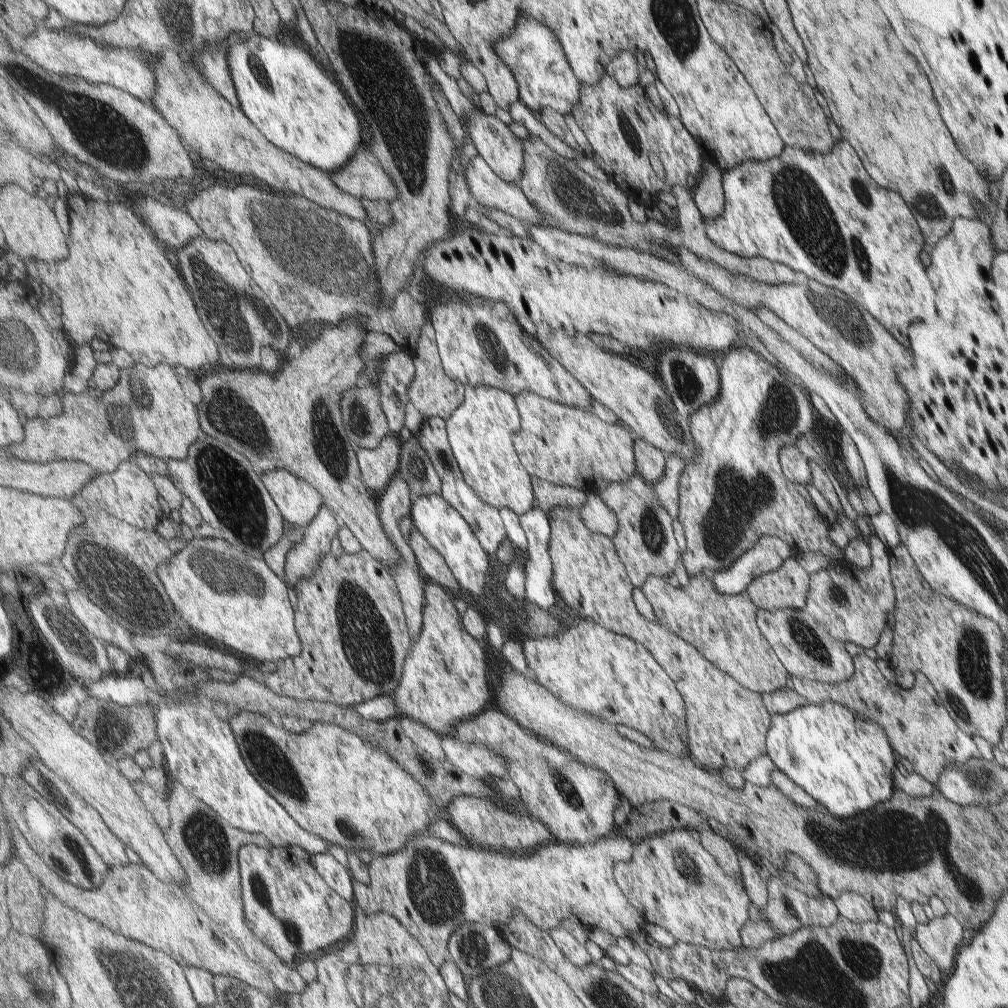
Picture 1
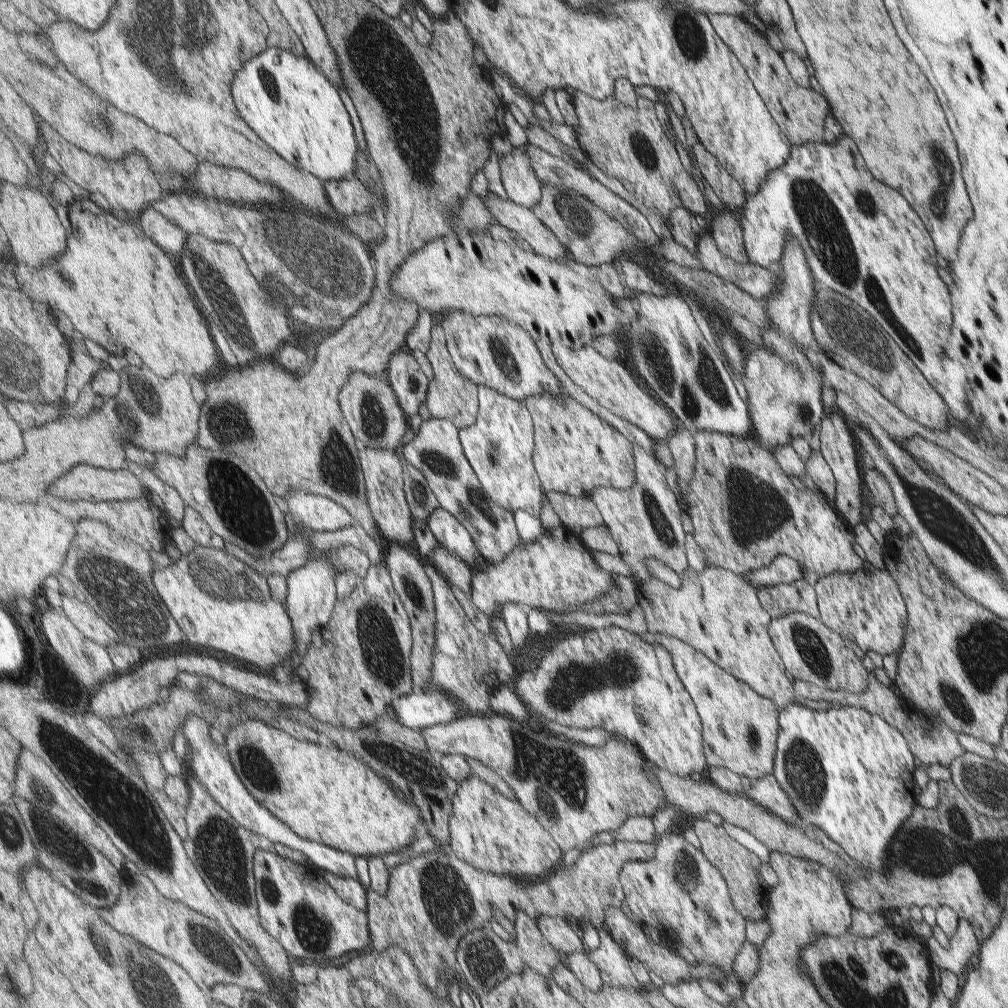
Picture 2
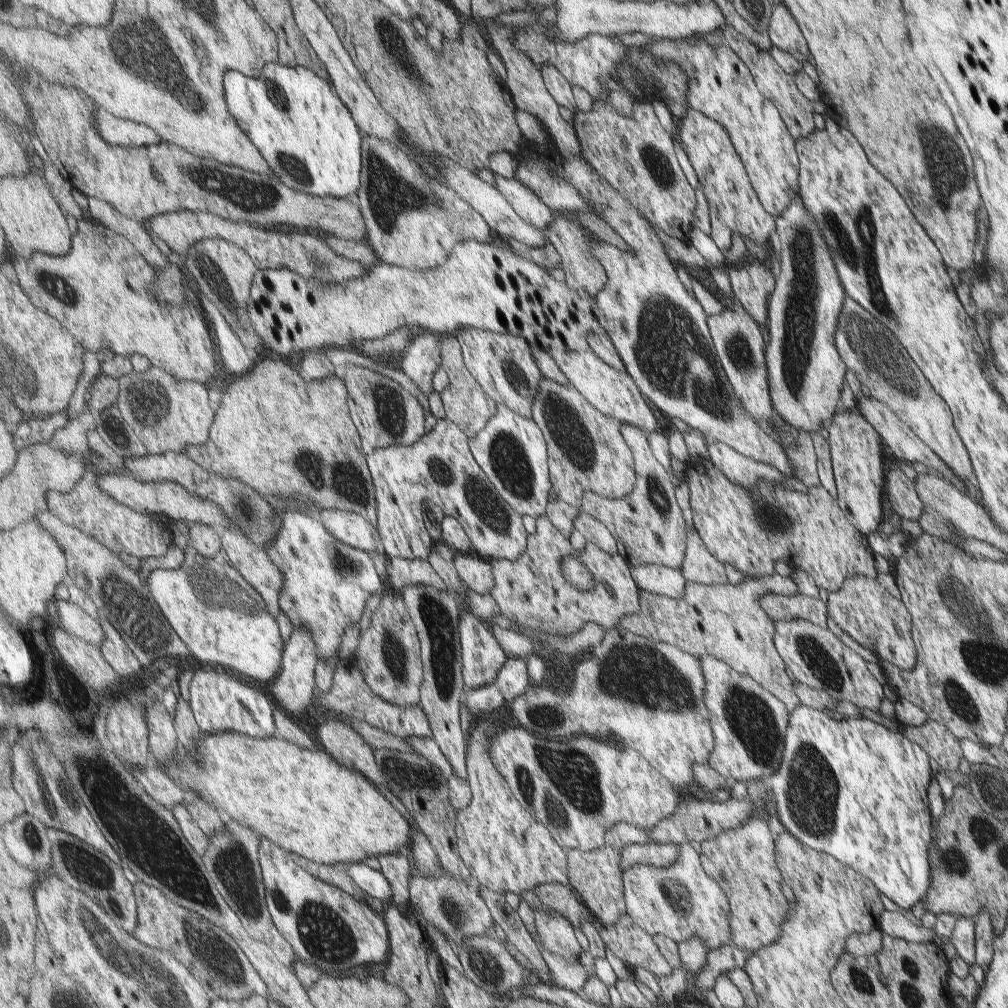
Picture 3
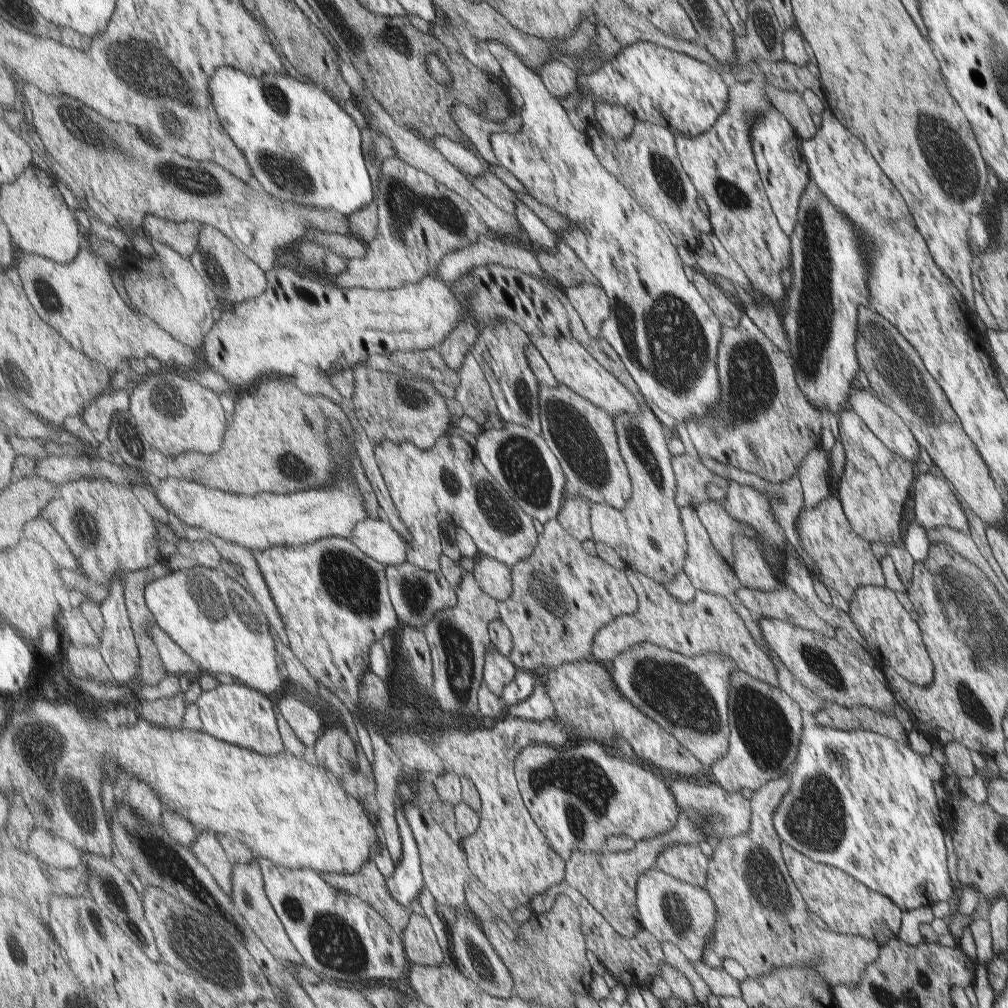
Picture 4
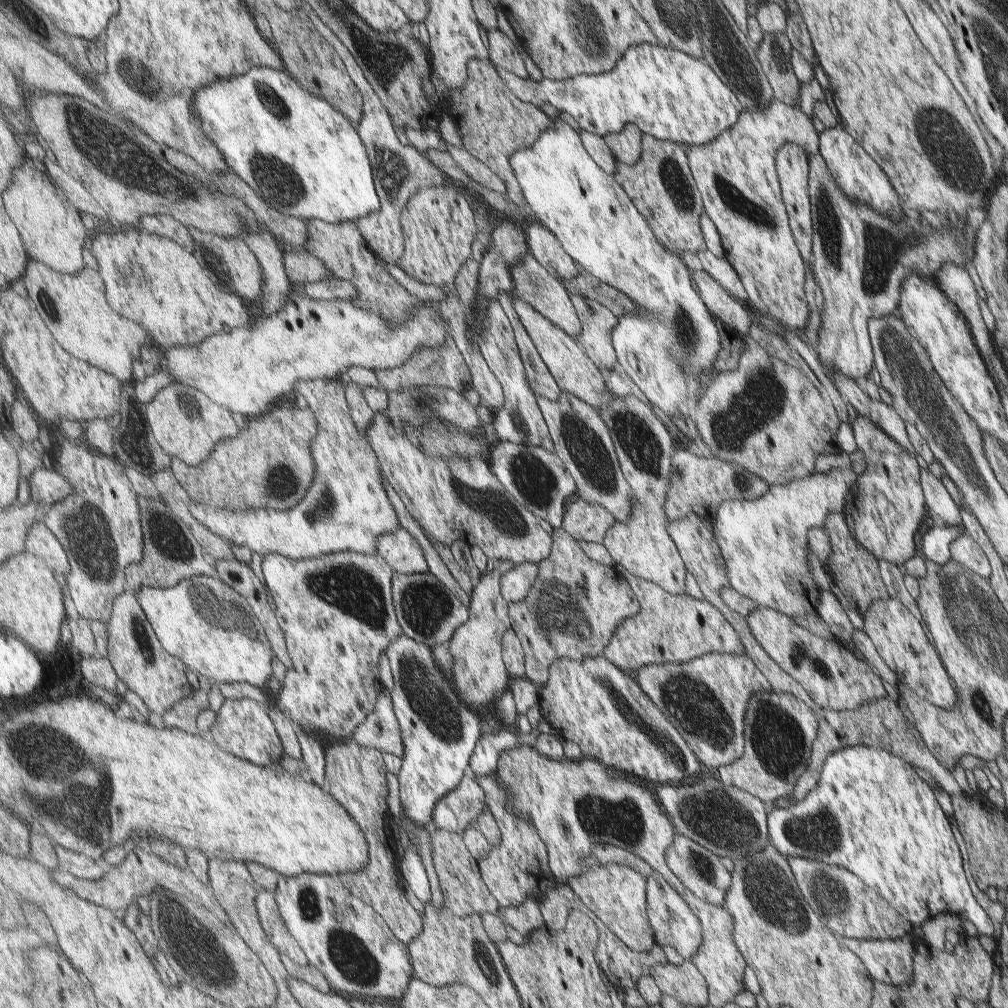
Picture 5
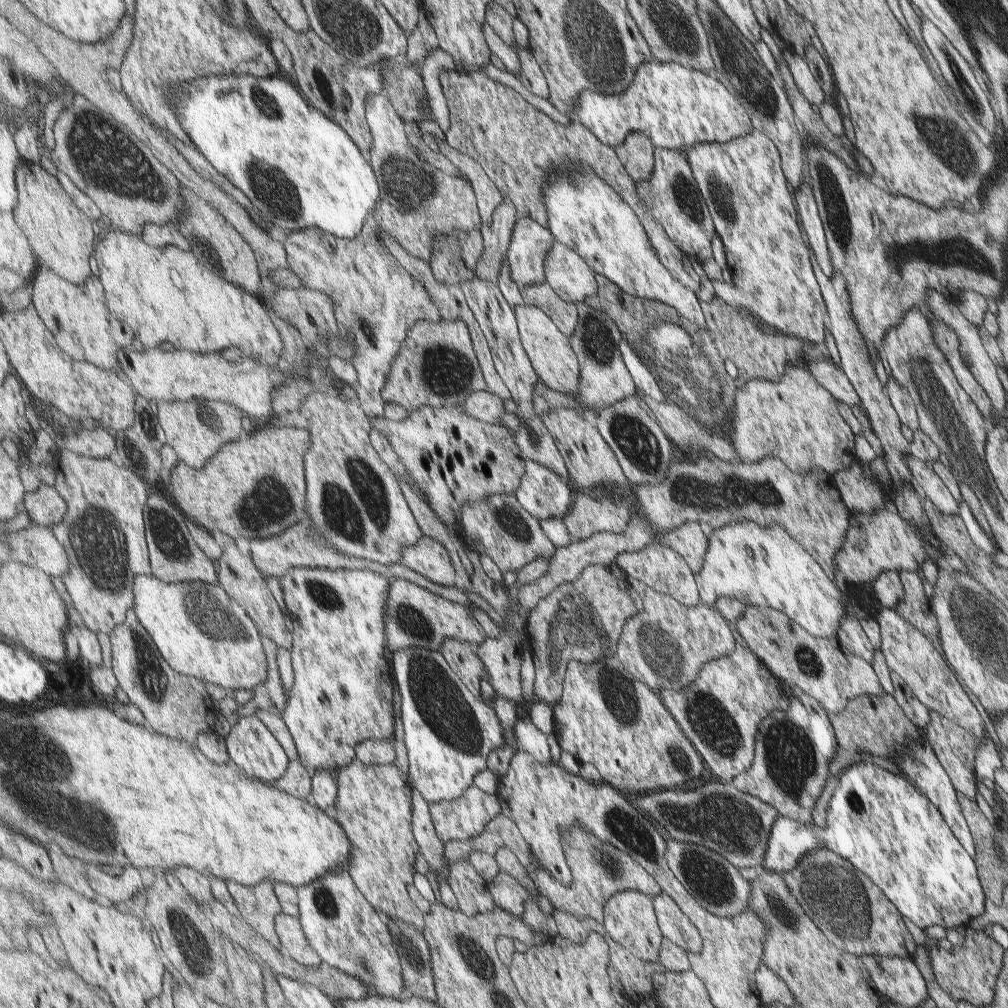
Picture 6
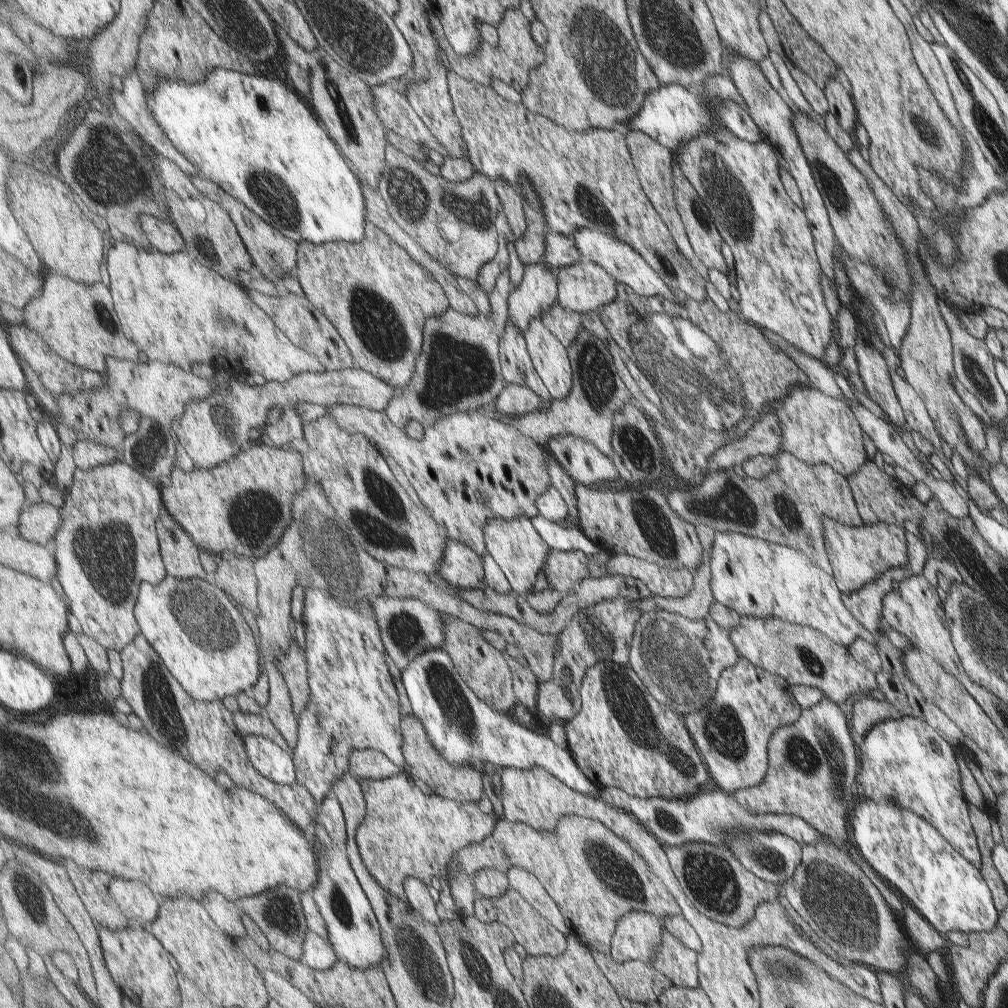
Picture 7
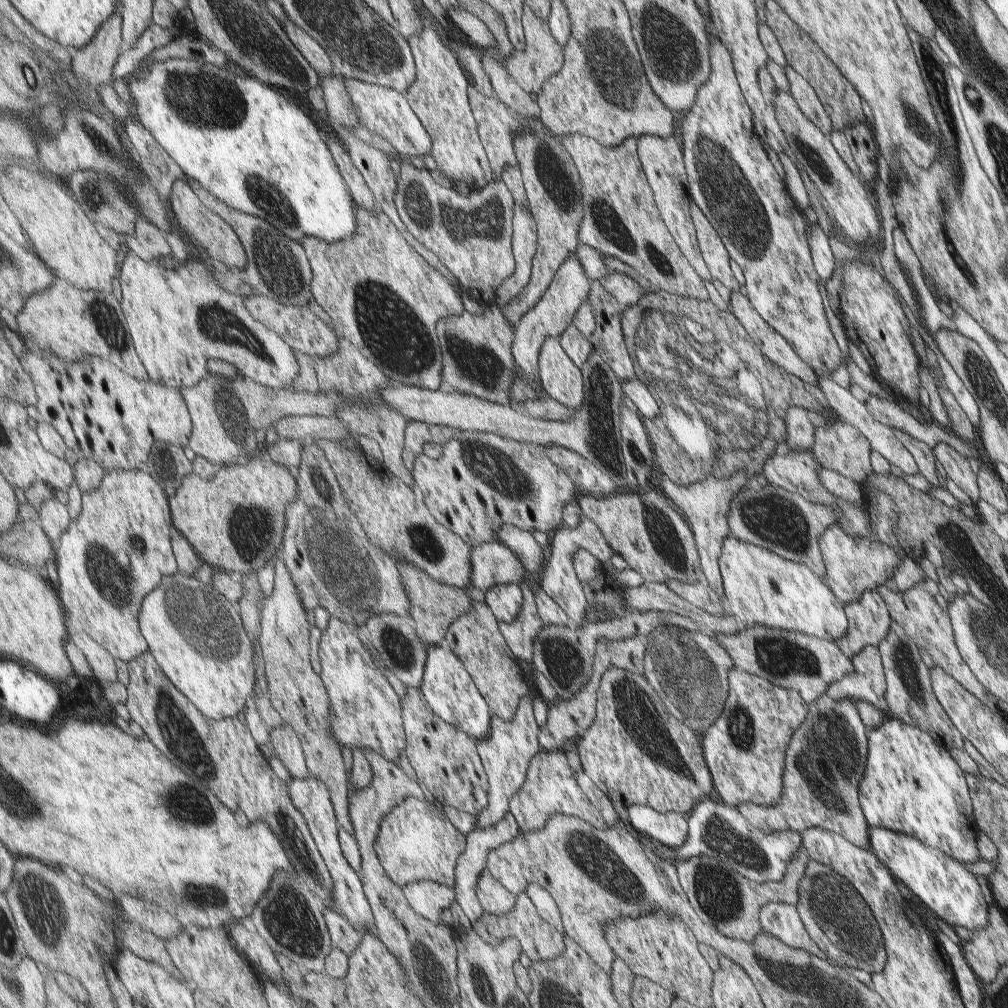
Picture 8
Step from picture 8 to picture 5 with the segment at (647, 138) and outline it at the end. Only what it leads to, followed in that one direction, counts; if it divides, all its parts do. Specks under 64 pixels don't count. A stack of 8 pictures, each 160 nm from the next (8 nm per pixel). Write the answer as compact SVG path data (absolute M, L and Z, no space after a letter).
M629 123L625 125L619 134L607 134L603 136L603 140L607 142L607 146L611 148L613 156L618 161L627 164L627 166L634 165L639 158L641 147L640 138L642 132L634 124Z

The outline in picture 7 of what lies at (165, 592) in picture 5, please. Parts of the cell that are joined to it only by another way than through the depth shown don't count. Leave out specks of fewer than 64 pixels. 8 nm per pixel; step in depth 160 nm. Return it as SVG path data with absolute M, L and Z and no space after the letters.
M214 579L181 580L161 582L159 586L145 582L140 587L136 605L136 618L142 634L152 643L169 671L196 700L204 702L220 701L225 696L234 697L239 692L247 692L256 686L261 678L261 656L253 628L245 622L238 604Z

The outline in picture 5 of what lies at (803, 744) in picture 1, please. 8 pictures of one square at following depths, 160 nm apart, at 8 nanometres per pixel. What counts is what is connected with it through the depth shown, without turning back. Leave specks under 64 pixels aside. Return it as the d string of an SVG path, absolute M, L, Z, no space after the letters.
M855 745L854 747L843 747L826 756L816 787L803 798L797 798L795 806L789 808L766 807L766 827L768 830L768 840L779 853L785 857L803 857L814 861L821 861L828 865L846 868L849 872L857 875L857 878L860 878L869 888L876 891L878 895L883 896L902 916L908 919L913 927L919 927L923 922L941 913L958 916L965 914L967 920L975 926L978 934L993 937L994 928L992 920L985 914L981 906L977 906L977 901L973 898L973 894L971 894L971 890L969 890L969 886L965 882L965 874L963 874L963 868L961 868L961 852L957 848L957 842L953 840L951 826L949 826L950 822L947 822L945 815L940 804L937 802L937 798L933 798L929 786L913 772L909 762L887 754L887 752L881 749L865 745Z

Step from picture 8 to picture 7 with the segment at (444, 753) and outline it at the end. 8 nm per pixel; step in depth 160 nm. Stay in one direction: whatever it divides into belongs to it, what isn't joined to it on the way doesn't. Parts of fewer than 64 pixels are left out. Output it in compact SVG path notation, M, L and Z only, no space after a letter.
M411 713L406 715L402 723L404 731L404 756L408 765L408 772L415 778L421 779L425 785L428 785L432 793L444 798L457 800L457 802L479 802L483 798L483 792L486 792L483 782L483 772L479 772L475 766L453 766L449 764L439 750L435 748L433 740L425 732L421 720Z

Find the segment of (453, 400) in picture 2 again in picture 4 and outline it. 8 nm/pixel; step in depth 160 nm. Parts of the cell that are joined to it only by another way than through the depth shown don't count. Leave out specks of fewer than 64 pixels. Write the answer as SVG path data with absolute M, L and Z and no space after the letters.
M472 353L465 356L459 376L461 384L455 391L455 399L461 404L465 416L473 418L482 431L504 427L506 421L503 420L491 394L487 376Z

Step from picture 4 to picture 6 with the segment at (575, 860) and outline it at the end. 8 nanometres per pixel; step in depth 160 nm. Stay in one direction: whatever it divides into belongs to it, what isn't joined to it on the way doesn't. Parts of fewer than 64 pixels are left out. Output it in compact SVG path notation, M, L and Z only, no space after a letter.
M637 891L617 893L606 904L605 926L609 934L633 956L650 963L657 962L662 934L656 923L652 902L644 894Z

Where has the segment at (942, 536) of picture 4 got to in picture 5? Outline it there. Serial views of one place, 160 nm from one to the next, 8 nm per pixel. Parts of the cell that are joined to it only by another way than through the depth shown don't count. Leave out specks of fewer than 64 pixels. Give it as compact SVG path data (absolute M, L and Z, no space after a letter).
M967 534L957 537L949 545L950 558L955 562L960 562L961 566L969 567L969 570L975 571L981 578L990 576L990 564L981 550L981 547Z

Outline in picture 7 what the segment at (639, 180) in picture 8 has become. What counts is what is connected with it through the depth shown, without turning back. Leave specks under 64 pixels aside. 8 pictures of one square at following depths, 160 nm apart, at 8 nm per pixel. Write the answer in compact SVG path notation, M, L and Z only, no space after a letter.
M452 69L448 70L446 81L449 84L455 114L463 125L463 136L469 152L468 160L474 171L491 180L505 178L518 191L522 191L523 182L529 182L543 204L548 231L567 237L573 237L579 228L609 232L611 238L617 236L621 238L621 242L628 243L669 288L680 290L689 300L697 300L703 304L705 282L701 280L701 276L692 274L693 268L680 254L671 232L640 187L639 175L633 167L627 140L619 127L612 130L597 128L587 132L567 130L551 118L504 98L493 87L466 80Z

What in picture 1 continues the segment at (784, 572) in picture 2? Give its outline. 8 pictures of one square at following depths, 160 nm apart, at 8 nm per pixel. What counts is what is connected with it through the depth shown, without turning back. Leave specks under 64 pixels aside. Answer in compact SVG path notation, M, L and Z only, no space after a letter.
M757 536L753 548L743 550L728 570L709 573L709 580L719 594L737 595L745 591L755 576L777 570L785 558L794 556L790 547L775 536Z

